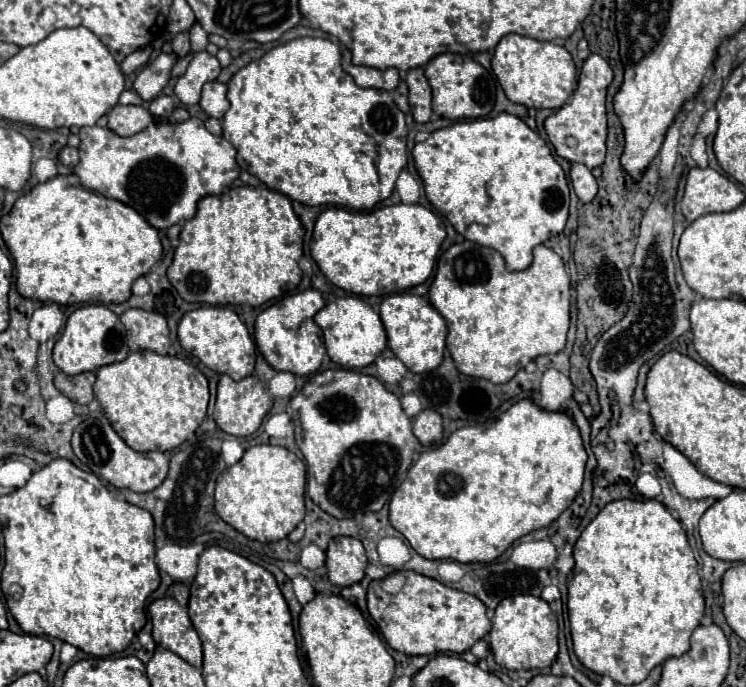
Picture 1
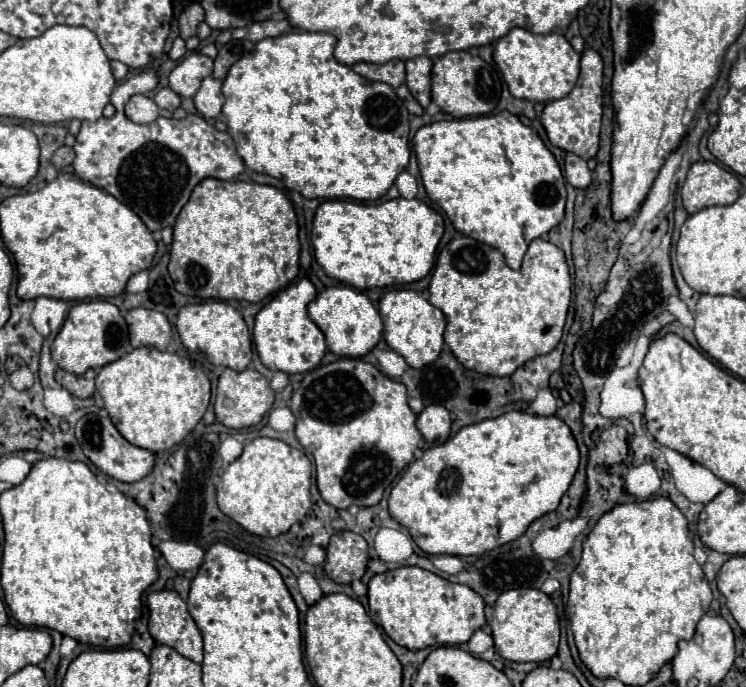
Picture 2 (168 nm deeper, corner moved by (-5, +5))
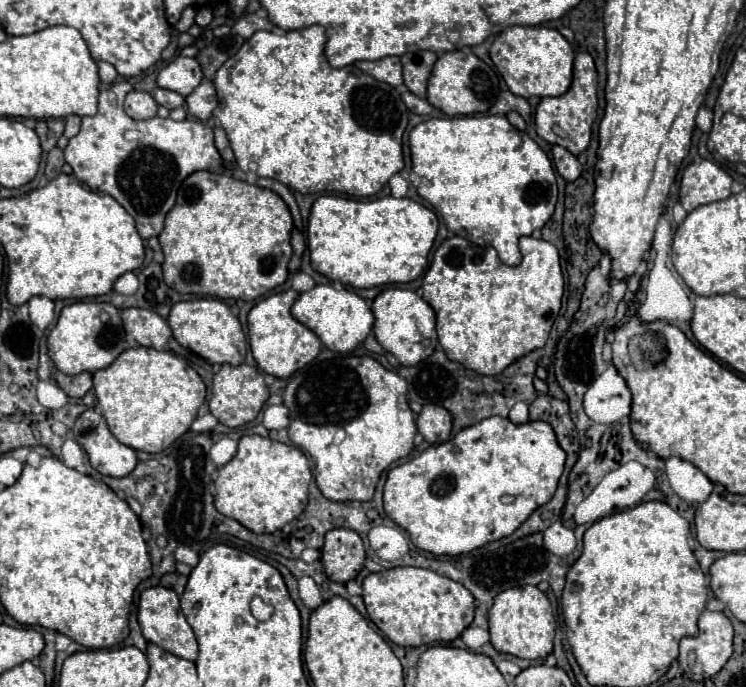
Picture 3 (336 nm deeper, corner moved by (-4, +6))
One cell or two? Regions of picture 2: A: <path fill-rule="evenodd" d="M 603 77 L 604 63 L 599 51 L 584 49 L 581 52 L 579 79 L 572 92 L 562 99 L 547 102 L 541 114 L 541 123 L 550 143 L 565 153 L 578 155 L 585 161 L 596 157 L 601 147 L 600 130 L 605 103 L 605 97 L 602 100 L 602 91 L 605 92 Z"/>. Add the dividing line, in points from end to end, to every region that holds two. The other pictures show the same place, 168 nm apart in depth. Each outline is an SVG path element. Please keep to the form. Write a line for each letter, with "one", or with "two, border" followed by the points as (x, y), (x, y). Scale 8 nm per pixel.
A: one

